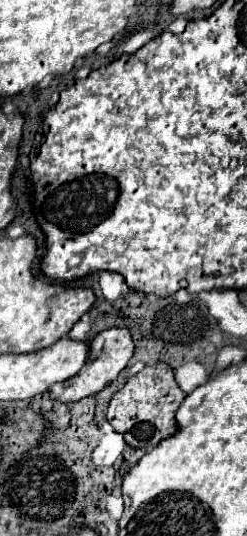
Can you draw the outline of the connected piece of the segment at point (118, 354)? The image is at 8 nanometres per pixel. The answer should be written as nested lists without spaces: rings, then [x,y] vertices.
[[[113,327],[113,329],[105,329],[101,333],[95,335],[95,339],[91,341],[89,345],[89,359],[87,363],[83,365],[83,369],[77,373],[77,377],[73,379],[71,385],[63,385],[63,383],[57,383],[51,387],[51,397],[57,399],[57,401],[63,401],[63,403],[75,403],[79,399],[85,399],[89,395],[95,395],[99,393],[103,387],[107,387],[113,379],[117,379],[117,375],[125,369],[127,361],[133,357],[133,341],[131,341],[131,333],[129,329],[119,329],[119,327]]]

